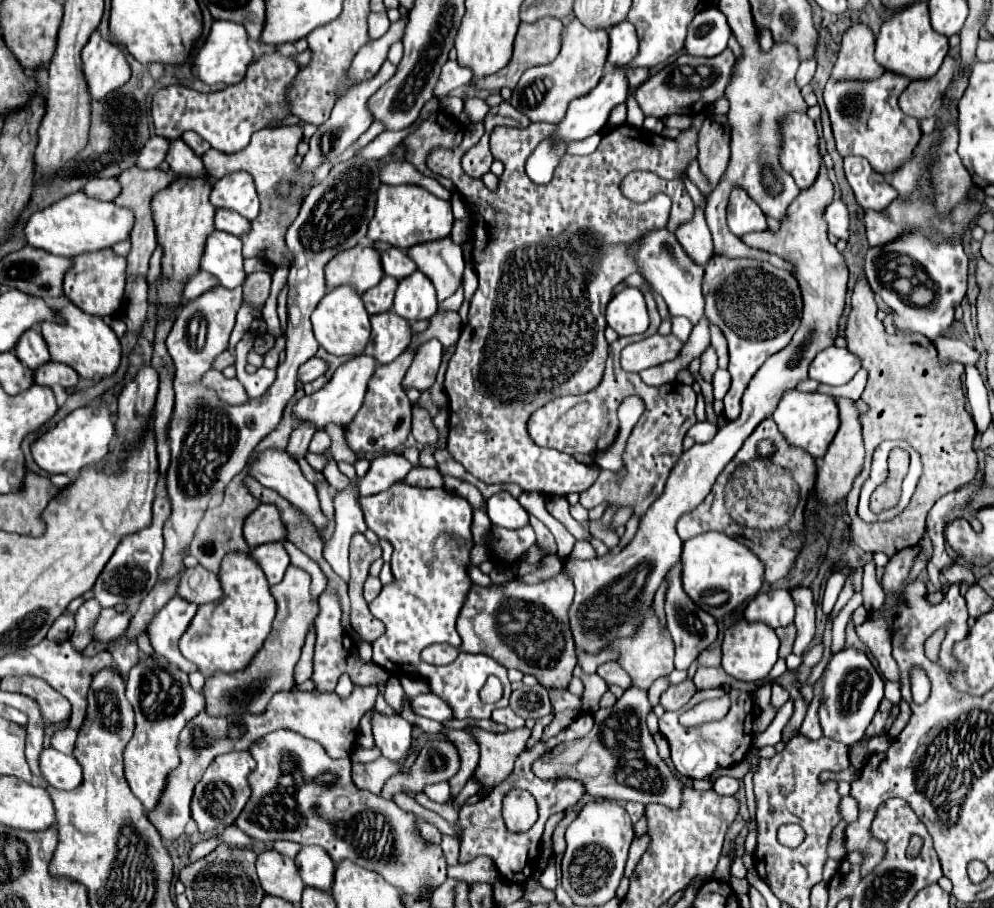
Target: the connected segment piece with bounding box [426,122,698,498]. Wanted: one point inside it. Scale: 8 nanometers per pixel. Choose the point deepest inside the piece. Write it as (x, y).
(548, 258)

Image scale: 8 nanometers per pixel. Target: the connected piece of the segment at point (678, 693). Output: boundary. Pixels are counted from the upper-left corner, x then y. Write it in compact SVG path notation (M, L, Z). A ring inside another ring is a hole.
M682 682L678 686L670 686L666 692L662 692L660 706L664 706L664 710L680 710L694 696L694 692L696 692L696 688L692 682Z

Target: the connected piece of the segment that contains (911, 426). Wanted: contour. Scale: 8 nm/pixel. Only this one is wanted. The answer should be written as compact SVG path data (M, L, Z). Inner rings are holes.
M858 276L852 292L852 310L846 320L844 338L848 342L848 350L856 354L862 362L862 368L868 370L868 382L862 392L862 400L870 406L870 410L860 416L866 460L862 474L854 480L854 486L846 498L846 510L852 518L850 538L866 552L886 552L892 556L902 548L918 544L926 532L926 514L938 498L974 480L978 470L976 452L972 448L976 426L972 414L966 412L966 394L962 386L964 366L960 362L942 364L934 344L922 334L886 334L882 322L876 318L876 310L878 304L870 284L864 276ZM884 440L906 440L920 454L924 472L910 504L902 514L888 522L864 522L856 512L858 496L870 472L872 452Z

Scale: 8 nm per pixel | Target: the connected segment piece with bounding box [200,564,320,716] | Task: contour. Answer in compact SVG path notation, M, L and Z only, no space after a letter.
M294 564L288 566L284 580L272 586L270 590L278 604L270 638L266 638L262 650L258 650L250 666L246 666L244 670L236 674L214 674L212 678L206 680L200 692L206 698L204 710L208 714L216 714L216 716L236 714L236 706L240 706L250 714L262 714L274 692L294 688L294 678L292 678L294 666L300 658L306 634L310 632L310 626L318 616L320 606L318 606L318 600L314 600L310 594L310 574L304 572L302 568L296 568Z

